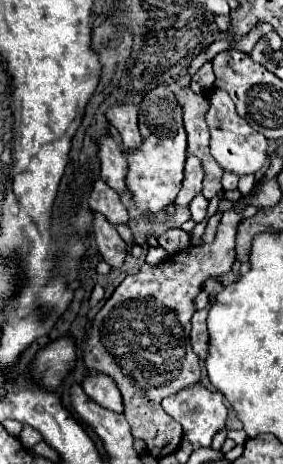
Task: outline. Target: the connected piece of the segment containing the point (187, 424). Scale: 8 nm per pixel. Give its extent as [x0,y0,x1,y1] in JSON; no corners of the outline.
[163,384,227,446]

